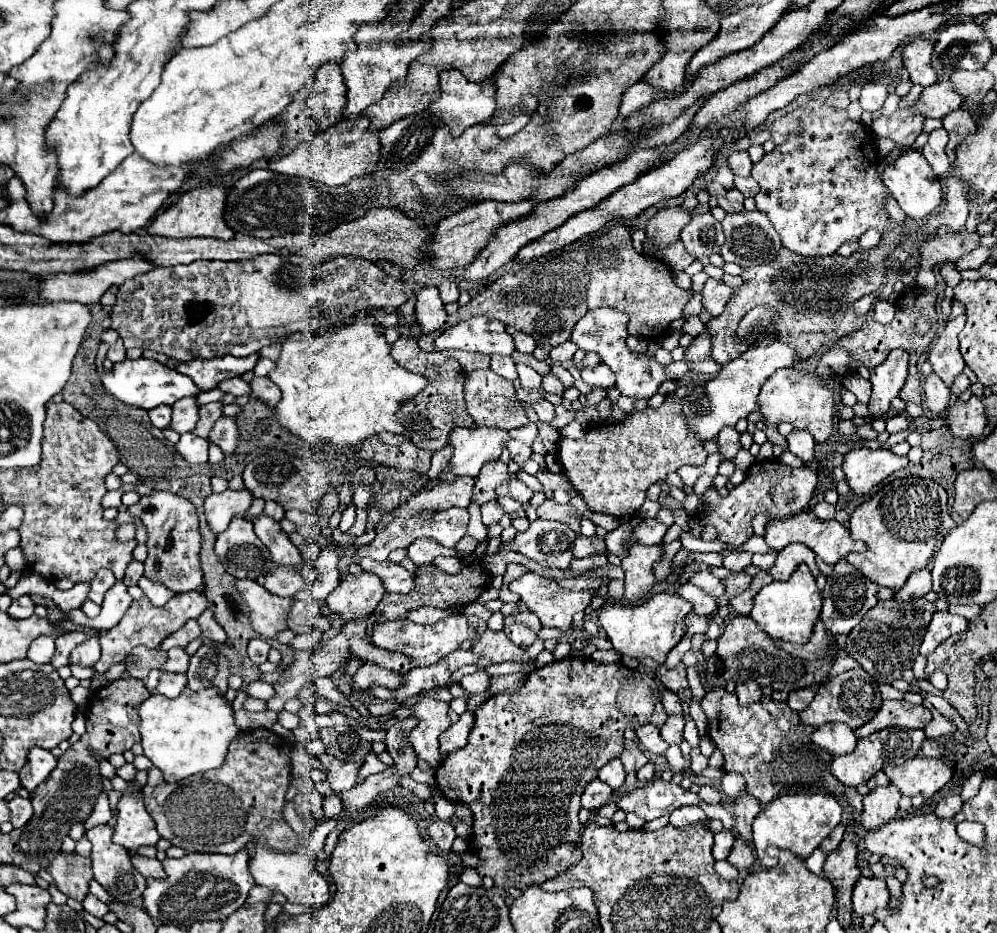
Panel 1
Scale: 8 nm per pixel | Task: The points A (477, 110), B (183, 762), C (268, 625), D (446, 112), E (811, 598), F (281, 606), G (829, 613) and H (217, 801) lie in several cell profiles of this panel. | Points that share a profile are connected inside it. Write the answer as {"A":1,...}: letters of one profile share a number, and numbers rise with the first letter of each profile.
{"A":1,"B":2,"C":3,"D":1,"E":4,"F":3,"G":5,"H":6}

